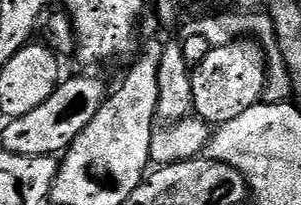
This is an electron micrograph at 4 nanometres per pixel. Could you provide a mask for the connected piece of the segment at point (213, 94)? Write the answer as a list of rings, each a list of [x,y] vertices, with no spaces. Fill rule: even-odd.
[[[237,40],[223,47],[210,48],[203,63],[191,73],[193,113],[212,127],[231,123],[231,119],[243,115],[243,111],[262,104],[268,77],[265,52],[256,41]]]

